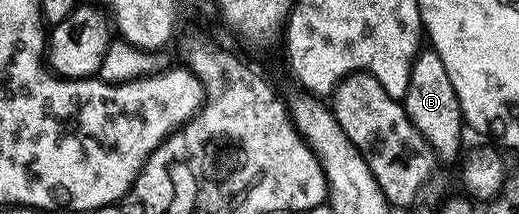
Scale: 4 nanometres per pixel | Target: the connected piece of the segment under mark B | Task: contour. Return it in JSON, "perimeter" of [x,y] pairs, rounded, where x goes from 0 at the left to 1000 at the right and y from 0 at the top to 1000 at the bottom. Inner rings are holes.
{"perimeter":[[[832,229],[807,234],[794,304],[794,360],[786,379],[786,435],[778,467],[778,495],[794,584],[825,659],[838,729],[875,724],[888,710],[890,612],[894,617],[894,561],[886,472],[879,472],[879,416],[871,416],[871,374],[855,322],[855,285]]]}

